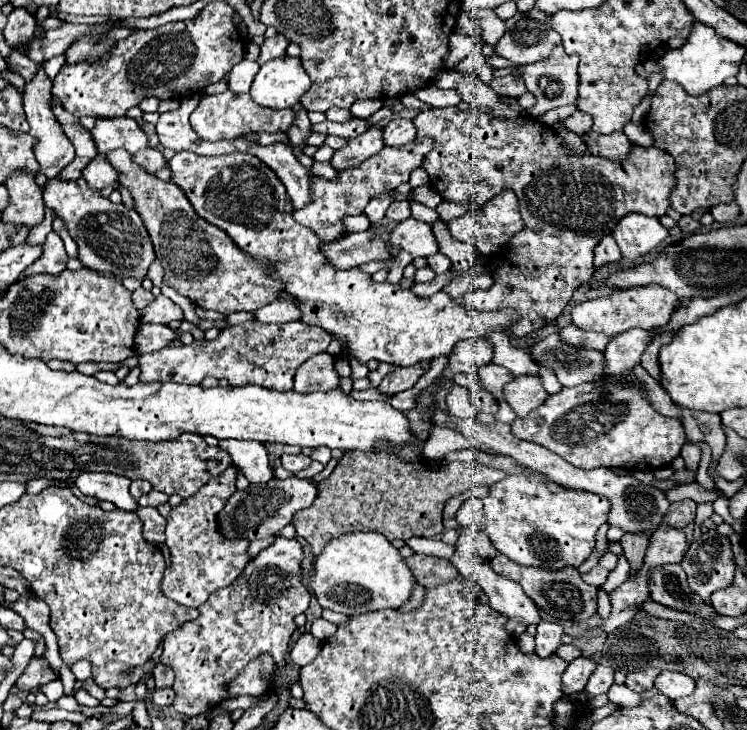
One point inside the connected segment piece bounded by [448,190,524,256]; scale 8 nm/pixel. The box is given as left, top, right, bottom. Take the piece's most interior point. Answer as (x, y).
(499, 220)

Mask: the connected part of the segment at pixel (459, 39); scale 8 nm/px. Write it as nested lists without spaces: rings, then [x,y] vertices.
[[[454,32],[454,36],[450,36],[450,56],[446,56],[446,66],[454,68],[458,66],[474,48],[474,42],[468,34],[458,34]]]

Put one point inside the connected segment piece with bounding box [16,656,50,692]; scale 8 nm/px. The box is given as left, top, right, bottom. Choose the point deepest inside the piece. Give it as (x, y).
(35, 676)

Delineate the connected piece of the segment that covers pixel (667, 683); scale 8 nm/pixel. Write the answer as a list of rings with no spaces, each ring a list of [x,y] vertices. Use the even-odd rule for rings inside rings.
[[[662,672],[658,680],[654,680],[654,686],[668,696],[670,700],[678,700],[684,696],[690,696],[696,688],[694,680],[682,672]]]

